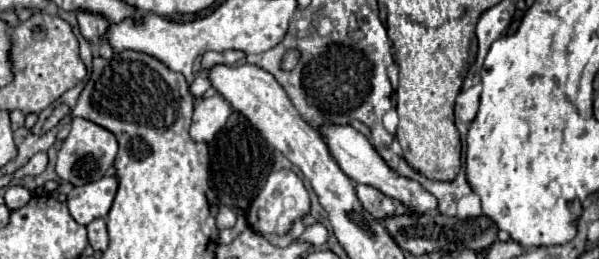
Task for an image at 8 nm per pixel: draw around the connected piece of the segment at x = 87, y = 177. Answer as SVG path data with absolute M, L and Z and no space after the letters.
M74 118L72 120L72 128L68 138L62 144L62 150L58 154L58 164L56 164L56 172L62 180L74 184L74 186L82 186L94 180L100 180L108 168L114 164L118 152L118 142L114 138L112 132L108 132L106 128L86 120L86 118Z

